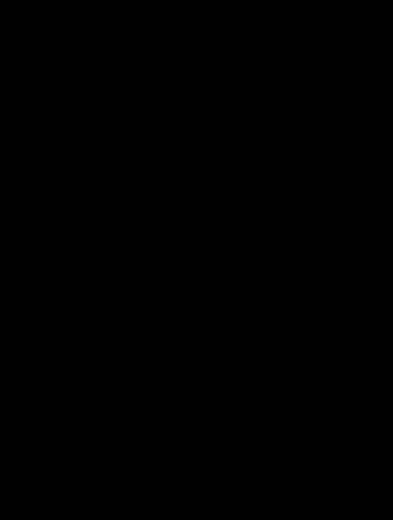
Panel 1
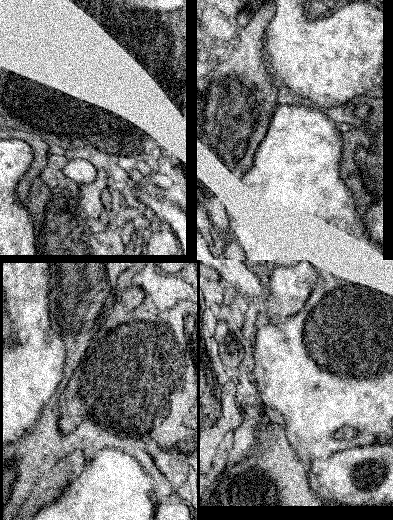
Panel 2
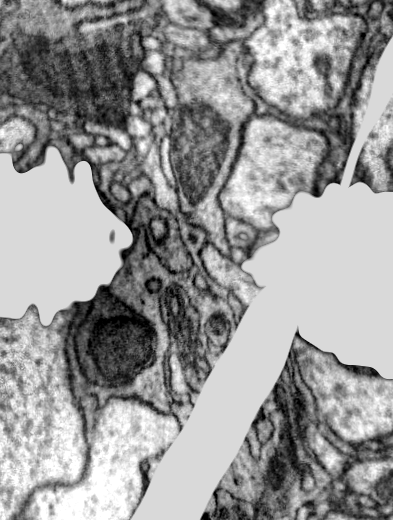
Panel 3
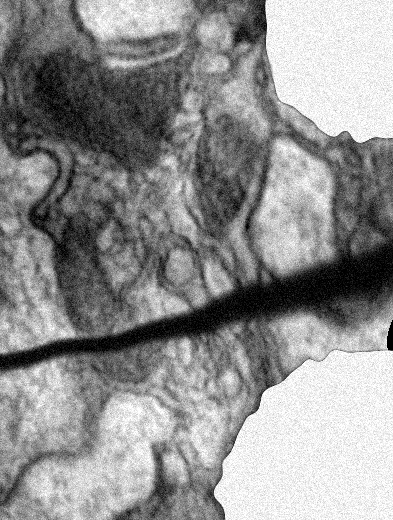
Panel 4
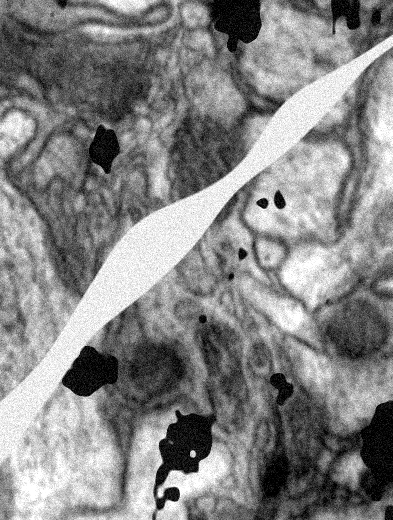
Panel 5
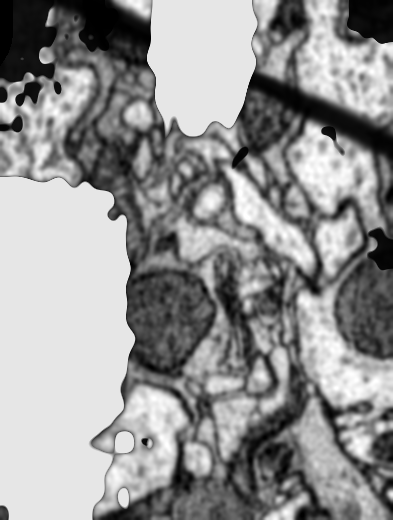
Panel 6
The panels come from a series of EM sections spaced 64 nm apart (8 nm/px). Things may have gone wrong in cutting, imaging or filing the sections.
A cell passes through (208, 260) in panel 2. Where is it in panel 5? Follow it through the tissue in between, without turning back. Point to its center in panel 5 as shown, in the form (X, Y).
(290, 316)

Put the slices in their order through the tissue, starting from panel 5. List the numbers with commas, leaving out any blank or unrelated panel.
5, 3, 4, 6, 2

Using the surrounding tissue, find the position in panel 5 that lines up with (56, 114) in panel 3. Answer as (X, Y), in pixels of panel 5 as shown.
(56, 108)

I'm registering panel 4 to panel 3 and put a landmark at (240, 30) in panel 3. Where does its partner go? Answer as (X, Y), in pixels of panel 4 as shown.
(253, 43)

